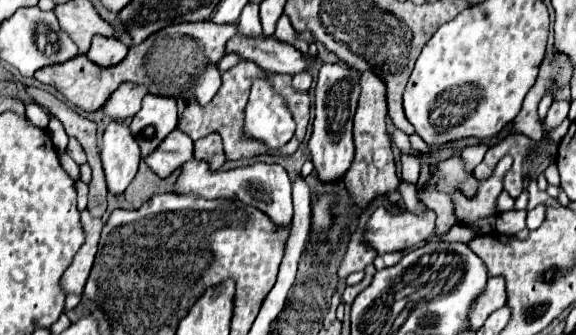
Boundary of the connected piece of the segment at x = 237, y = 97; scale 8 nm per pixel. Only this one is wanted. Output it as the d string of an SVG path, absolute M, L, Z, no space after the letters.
M240 61L237 65L226 70L222 74L222 86L220 92L210 100L208 106L200 106L194 98L188 100L188 106L182 112L182 118L178 122L178 130L186 132L188 136L192 136L192 140L204 138L212 132L218 132L224 140L224 148L226 148L226 158L228 160L240 160L240 158L250 158L254 154L262 154L264 146L256 140L246 140L242 136L242 124L244 124L244 106L248 102L248 92L250 92L250 84L254 80L254 76L264 76L266 72L262 68L258 68L254 62Z

